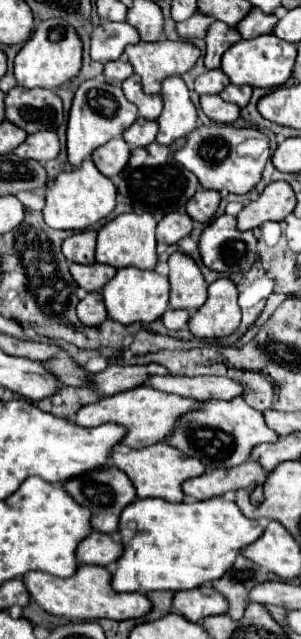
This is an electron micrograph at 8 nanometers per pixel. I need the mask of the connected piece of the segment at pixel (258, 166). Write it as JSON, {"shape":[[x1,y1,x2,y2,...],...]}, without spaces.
{"shape":[[210,124,192,130,186,144,176,152,176,160,190,170,204,188,228,190,232,194,250,192,262,176,264,164,270,158,268,136,256,128,232,128,228,124]]}

